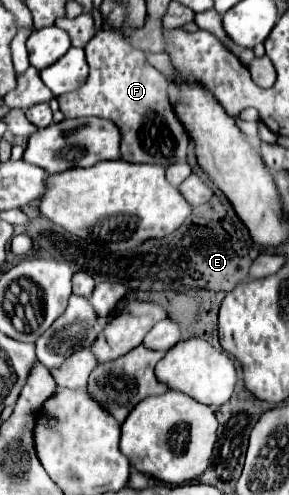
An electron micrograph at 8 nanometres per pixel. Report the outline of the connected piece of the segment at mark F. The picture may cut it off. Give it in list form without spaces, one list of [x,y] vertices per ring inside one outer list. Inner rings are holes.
[[[100,31],[86,47],[90,75],[76,91],[60,95],[58,105],[64,119],[102,117],[118,125],[122,133],[120,153],[128,163],[154,163],[168,167],[186,161],[188,135],[176,119],[168,101],[168,79],[154,69],[146,55],[126,43],[116,31]]]

